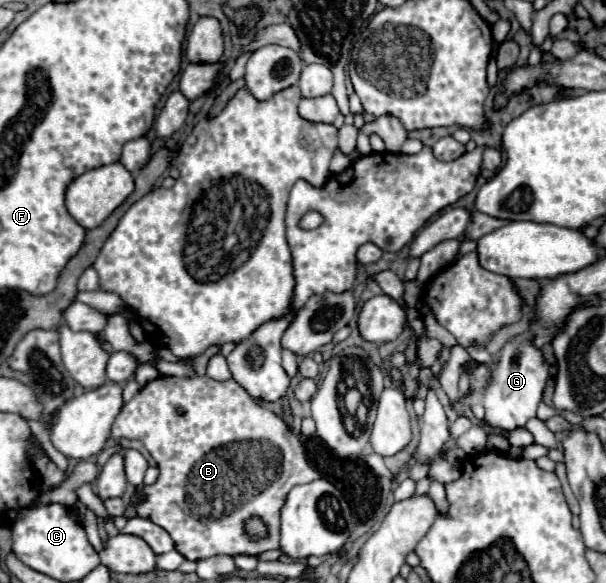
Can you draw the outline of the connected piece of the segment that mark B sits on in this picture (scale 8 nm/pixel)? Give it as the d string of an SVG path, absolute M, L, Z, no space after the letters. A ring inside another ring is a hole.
M216 347L194 359L196 377L158 377L150 381L124 405L112 427L114 439L140 439L160 469L156 483L146 485L144 493L140 493L142 499L136 503L138 517L150 519L166 529L176 543L176 549L190 561L214 555L258 555L268 549L278 549L280 507L284 505L288 491L294 485L320 479L320 473L306 459L300 439L278 415L258 405L236 381L220 383L206 377L206 361L216 353L214 349ZM178 409L182 409L184 415L180 415ZM232 489L238 493L236 501L232 501ZM248 517L260 517L268 529L268 535L256 541L246 539L244 523Z

